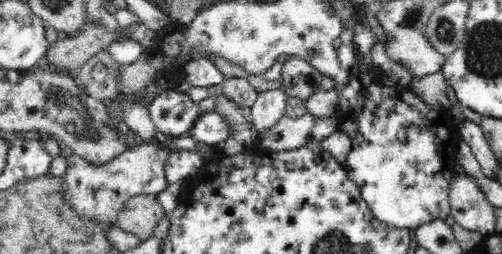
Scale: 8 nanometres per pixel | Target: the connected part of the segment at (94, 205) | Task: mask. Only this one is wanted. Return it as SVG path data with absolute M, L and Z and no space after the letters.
M137 143L102 167L93 166L80 156L71 154L71 168L63 174L63 179L67 181L66 198L77 212L91 220L119 227L119 212L127 201L137 195L156 195L167 188L169 181L165 164L172 151L175 150L165 150L158 143Z

